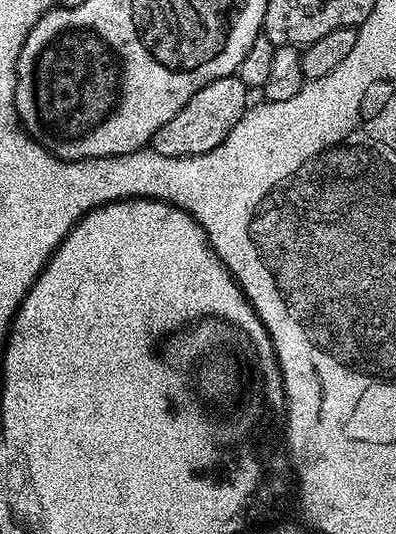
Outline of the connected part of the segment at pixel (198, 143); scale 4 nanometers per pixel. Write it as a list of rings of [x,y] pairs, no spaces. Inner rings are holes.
[[[236,74],[224,76],[207,86],[203,86],[186,102],[183,110],[167,122],[167,126],[159,126],[151,141],[152,151],[164,156],[198,156],[215,150],[231,134],[231,130],[243,118],[247,105],[250,103],[250,89]]]

